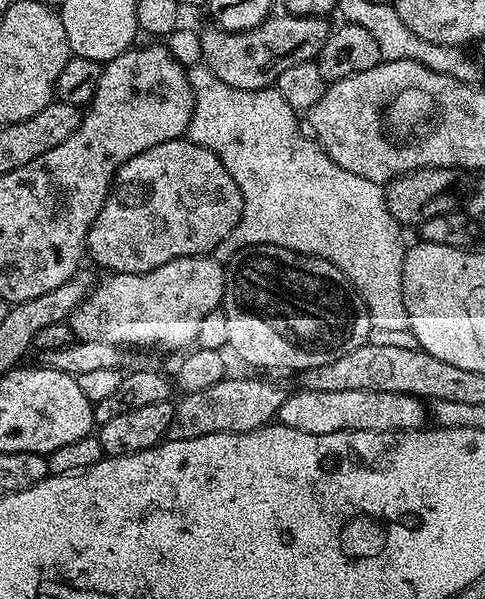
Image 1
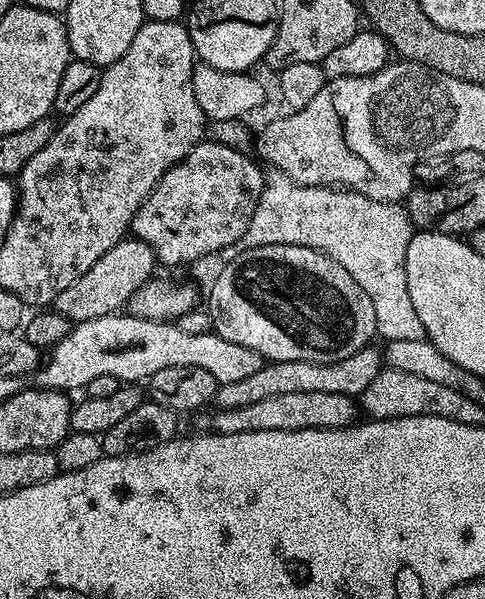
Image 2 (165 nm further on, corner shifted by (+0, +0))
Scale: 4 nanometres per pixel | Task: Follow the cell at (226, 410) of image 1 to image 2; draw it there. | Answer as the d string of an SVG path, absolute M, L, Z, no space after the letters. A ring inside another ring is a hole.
M369 346L342 358L338 362L265 362L250 378L242 382L230 382L217 387L214 401L217 409L250 406L253 402L262 402L265 398L275 398L278 394L346 394L353 398L363 397L366 386L378 378L380 369L385 367L381 349Z

